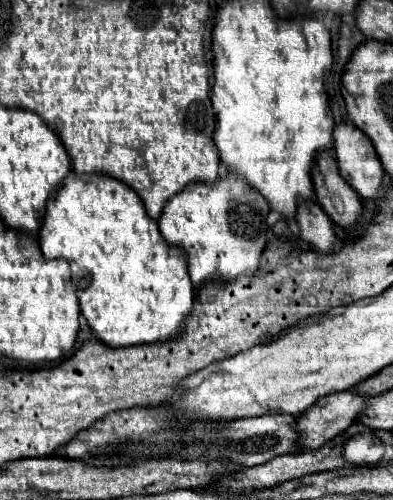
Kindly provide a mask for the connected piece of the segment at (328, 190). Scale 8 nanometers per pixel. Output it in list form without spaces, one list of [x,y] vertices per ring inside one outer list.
[[[320,152],[312,168],[316,200],[338,226],[354,226],[362,216],[358,194],[340,176],[332,152]]]

